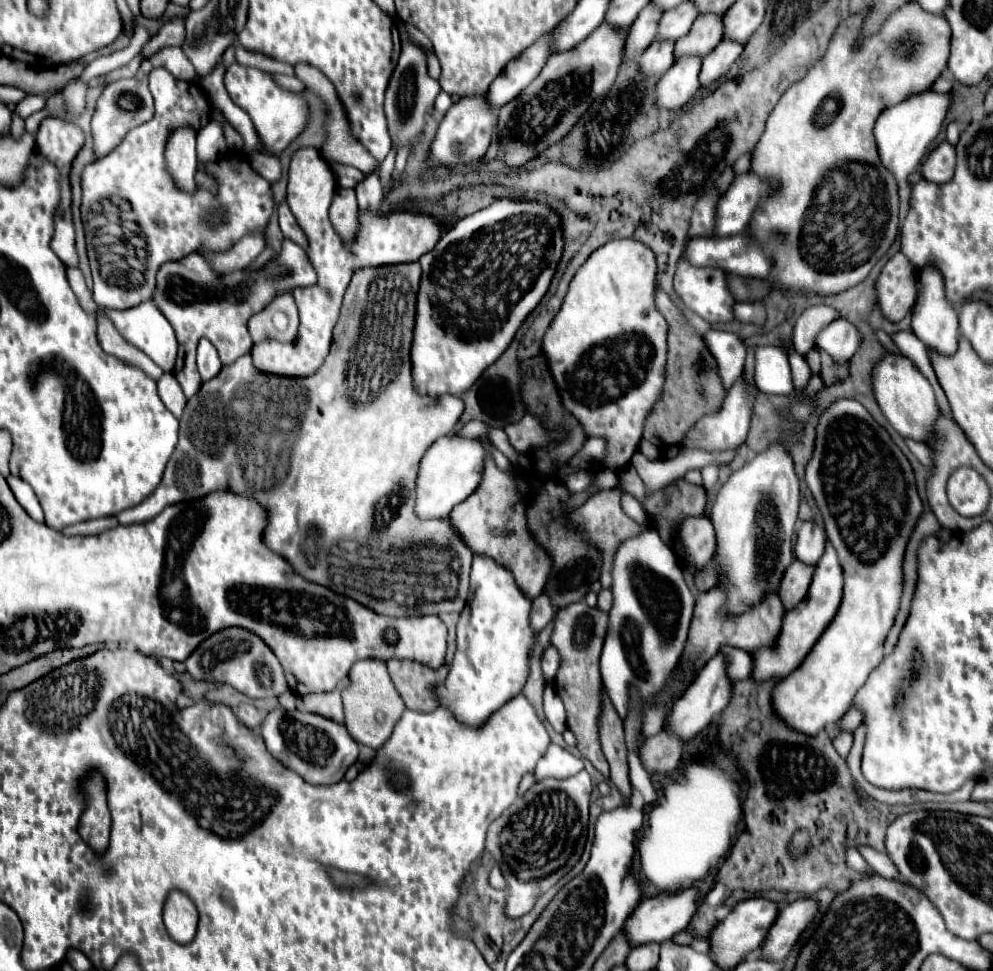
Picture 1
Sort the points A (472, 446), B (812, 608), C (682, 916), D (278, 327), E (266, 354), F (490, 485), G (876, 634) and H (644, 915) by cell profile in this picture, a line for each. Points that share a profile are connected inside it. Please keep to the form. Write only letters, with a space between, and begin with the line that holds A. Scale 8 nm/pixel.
A
B
C H
D
E
F
G

